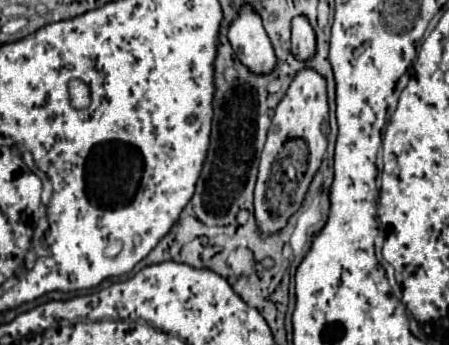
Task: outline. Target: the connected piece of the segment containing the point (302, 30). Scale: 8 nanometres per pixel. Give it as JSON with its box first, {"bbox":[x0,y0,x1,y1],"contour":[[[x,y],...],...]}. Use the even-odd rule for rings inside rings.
{"bbox":[292,17,316,61],"contour":[[[306,17],[292,19],[292,55],[298,61],[308,61],[316,55],[316,35]]]}

